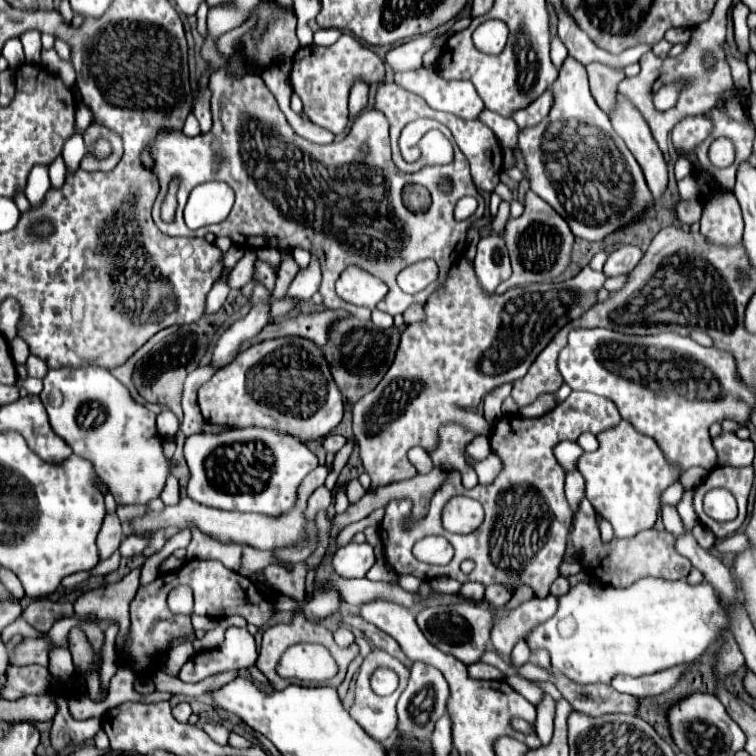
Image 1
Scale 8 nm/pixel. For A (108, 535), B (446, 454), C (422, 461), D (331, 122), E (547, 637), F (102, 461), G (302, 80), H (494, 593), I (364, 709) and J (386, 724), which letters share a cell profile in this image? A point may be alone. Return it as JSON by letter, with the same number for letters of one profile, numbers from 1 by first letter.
{"A":1,"B":2,"C":3,"D":4,"E":5,"F":6,"G":4,"H":7,"I":8,"J":8}

